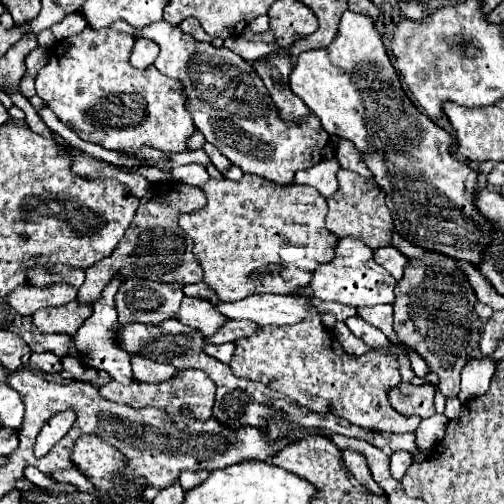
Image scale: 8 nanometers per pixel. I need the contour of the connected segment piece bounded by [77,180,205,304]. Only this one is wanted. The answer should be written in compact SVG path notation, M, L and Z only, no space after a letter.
M165 182L151 184L147 194L141 198L137 214L131 226L125 230L123 238L111 252L111 256L99 260L87 270L87 278L79 288L77 300L83 304L93 304L103 292L105 284L113 274L121 272L123 278L147 278L155 282L177 282L177 284L193 284L203 280L203 268L195 260L191 252L189 236L179 228L177 218L185 210L201 210L205 206L205 194L197 186L181 184L181 182Z

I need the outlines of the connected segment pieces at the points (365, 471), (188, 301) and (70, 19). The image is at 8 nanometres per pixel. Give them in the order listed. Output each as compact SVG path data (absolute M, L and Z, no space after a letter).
M343 450L343 460L345 460L347 470L355 476L355 480L357 480L359 484L363 484L369 492L383 494L383 492L381 492L381 486L371 478L367 460L365 460L365 456L363 456L361 452L355 452L355 450Z
M183 298L179 310L173 314L181 324L201 332L203 336L211 336L219 330L219 326L225 322L225 316L217 316L213 312L213 306L207 300L199 298Z
M69 14L69 16L65 16L65 20L53 24L53 26L51 26L51 32L53 32L53 36L55 36L57 40L65 40L65 38L69 38L69 36L79 34L85 26L87 26L87 22L83 20L83 16L79 16L79 14Z

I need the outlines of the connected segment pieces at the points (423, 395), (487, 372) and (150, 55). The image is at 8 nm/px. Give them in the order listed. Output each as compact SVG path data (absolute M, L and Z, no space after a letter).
M401 382L399 386L389 390L389 404L403 416L415 414L421 418L429 418L435 414L433 396L435 396L435 386L431 384L413 386L413 384Z
M471 360L463 372L461 372L461 390L459 390L459 400L467 402L475 396L481 396L489 390L489 382L495 372L495 362L493 360Z
M137 38L135 44L133 44L133 50L131 50L129 62L131 62L131 66L143 70L143 68L147 68L149 64L155 62L157 52L159 52L157 44L153 44L151 40L145 40L145 38Z

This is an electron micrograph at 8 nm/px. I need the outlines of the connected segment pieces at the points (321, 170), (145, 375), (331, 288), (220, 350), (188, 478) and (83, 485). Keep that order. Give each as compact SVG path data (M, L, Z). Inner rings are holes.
M331 156L327 160L321 160L313 168L297 172L295 184L313 186L321 194L333 194L333 192L337 192L337 170L339 170L337 158Z
M133 356L131 366L133 366L135 380L147 382L147 384L159 384L159 382L171 380L177 374L177 368L173 368L171 364L159 364L153 360L145 360L141 356Z
M345 238L337 242L335 256L329 264L323 264L313 272L311 288L315 298L325 300L325 302L339 302L347 306L375 306L375 304L393 304L395 278L381 268L373 260L373 250L359 240Z
M225 342L225 344L205 344L203 352L223 364L229 364L231 356L233 356L233 342Z
M199 470L199 472L183 472L183 474L179 476L179 482L181 482L183 488L193 488L193 486L201 484L207 476L209 476L207 470Z
M57 470L51 474L53 480L57 482L67 482L67 484L73 484L77 486L81 492L91 492L91 494L97 494L97 490L77 472L77 470Z

